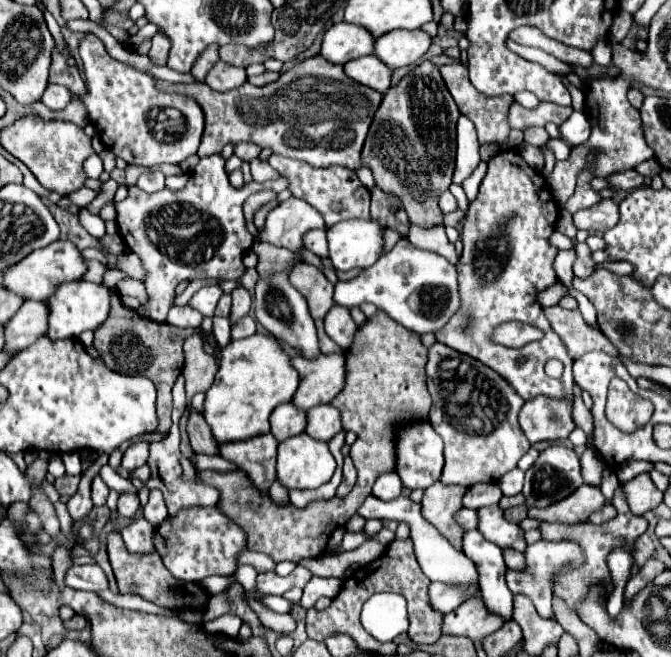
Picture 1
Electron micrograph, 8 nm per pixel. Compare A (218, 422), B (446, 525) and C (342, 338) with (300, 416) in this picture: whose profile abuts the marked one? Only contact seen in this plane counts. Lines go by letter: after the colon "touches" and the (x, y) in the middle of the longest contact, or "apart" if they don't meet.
A: touches (273, 410)
B: apart
C: apart

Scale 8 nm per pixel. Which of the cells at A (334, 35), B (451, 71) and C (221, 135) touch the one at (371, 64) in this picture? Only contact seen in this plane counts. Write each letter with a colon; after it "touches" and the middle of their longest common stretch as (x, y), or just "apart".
A: touches (358, 57)
B: apart
C: touches (360, 82)

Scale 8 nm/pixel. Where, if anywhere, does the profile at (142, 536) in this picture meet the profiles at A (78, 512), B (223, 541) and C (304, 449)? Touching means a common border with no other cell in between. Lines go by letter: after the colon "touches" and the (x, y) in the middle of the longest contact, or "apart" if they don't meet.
A: apart
B: touches (151, 539)
C: apart

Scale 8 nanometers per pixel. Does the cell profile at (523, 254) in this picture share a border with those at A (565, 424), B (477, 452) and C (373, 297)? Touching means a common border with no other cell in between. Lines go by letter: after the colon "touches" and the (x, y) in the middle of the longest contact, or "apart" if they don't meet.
A: touches (550, 396)
B: touches (511, 384)
C: touches (460, 301)

